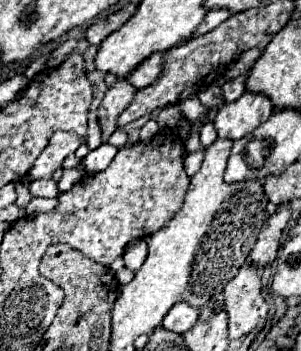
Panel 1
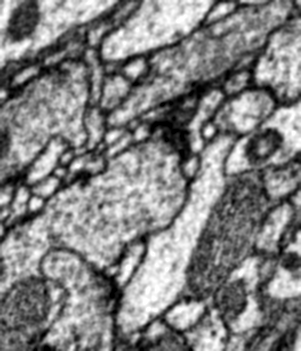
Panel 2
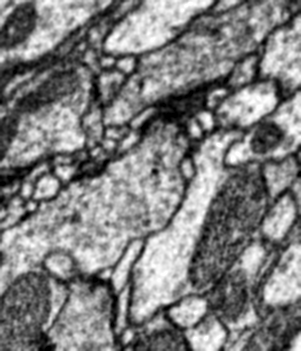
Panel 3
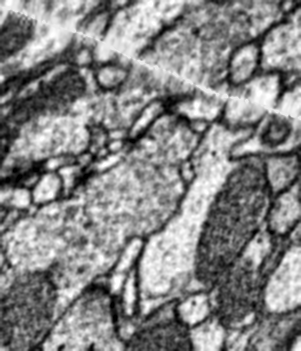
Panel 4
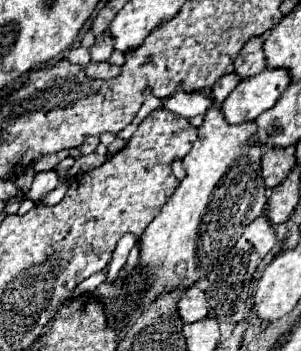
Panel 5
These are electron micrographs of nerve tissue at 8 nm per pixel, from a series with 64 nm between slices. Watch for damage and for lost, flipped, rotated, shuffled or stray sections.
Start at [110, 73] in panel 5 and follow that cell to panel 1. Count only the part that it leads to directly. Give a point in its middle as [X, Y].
[118, 100]

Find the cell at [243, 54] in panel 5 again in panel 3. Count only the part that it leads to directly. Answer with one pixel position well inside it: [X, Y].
[247, 71]

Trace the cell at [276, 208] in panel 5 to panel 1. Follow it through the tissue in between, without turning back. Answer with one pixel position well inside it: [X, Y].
[266, 250]

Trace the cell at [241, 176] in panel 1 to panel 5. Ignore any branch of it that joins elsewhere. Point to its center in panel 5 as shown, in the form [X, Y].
[288, 122]

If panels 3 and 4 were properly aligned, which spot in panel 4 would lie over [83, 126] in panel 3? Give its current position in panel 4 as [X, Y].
[87, 127]

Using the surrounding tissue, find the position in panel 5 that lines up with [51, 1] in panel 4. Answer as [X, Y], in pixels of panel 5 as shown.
[55, 2]

